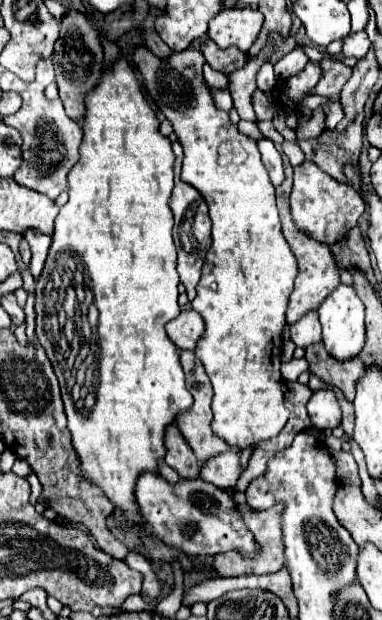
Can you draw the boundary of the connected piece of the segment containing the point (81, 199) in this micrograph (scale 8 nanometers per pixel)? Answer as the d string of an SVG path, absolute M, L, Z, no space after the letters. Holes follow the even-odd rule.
M126 57L114 59L112 69L104 71L100 83L86 95L86 117L82 127L84 139L80 145L80 161L68 173L70 199L56 217L44 273L36 281L36 335L60 381L68 429L82 461L82 473L104 489L108 499L128 521L140 521L134 499L136 477L144 471L156 473L156 459L164 457L164 427L174 423L174 417L192 405L176 345L164 331L164 325L180 313L180 281L172 241L174 217L168 207L174 183L174 151L172 141L160 133L160 121L144 97L134 65L130 65ZM68 265L84 265L82 269L86 269L90 277L94 305L100 311L94 345L84 343L80 349L72 347L68 341L66 345L60 345L50 331L50 321L56 321L56 315L50 307L46 289L48 285L54 285L52 275L66 273Z

